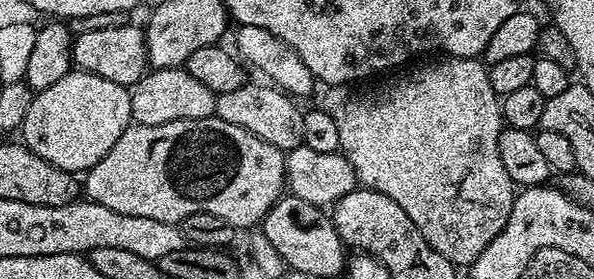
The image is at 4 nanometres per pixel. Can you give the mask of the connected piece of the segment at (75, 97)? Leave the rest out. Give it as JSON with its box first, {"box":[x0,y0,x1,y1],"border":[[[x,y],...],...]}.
{"box":[20,69,131,171],"border":[[[71,69],[56,85],[37,92],[20,128],[21,142],[36,157],[65,171],[90,170],[131,126],[130,93],[99,75]]]}

